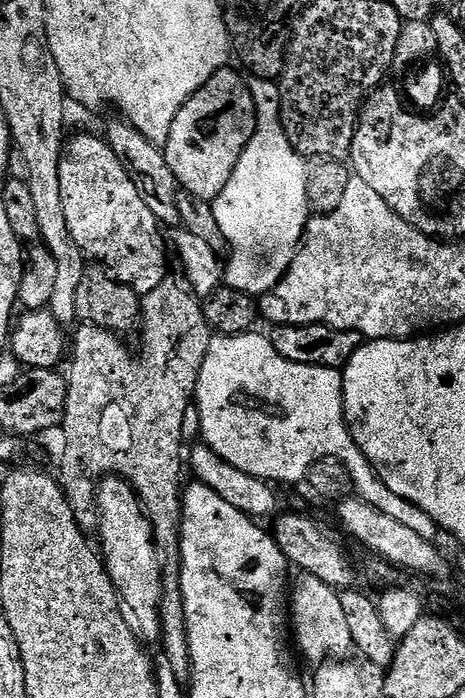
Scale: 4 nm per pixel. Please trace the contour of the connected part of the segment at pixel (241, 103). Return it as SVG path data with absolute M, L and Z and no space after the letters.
M221 70L214 73L210 80L184 103L182 110L178 110L178 118L174 118L174 126L170 126L170 138L166 138L162 146L165 160L173 171L179 187L209 202L216 200L218 194L226 190L226 182L230 182L230 174L234 174L238 158L242 158L250 138L256 132L258 109L254 106L245 77L228 71Z

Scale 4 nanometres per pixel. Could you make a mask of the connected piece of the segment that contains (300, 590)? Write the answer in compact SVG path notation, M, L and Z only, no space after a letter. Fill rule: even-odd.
M307 574L300 576L301 580L290 588L290 624L294 629L294 640L300 643L300 648L315 662L324 662L329 658L347 657L347 652L353 651L350 622L346 618L346 610L342 610L340 592L321 578Z

